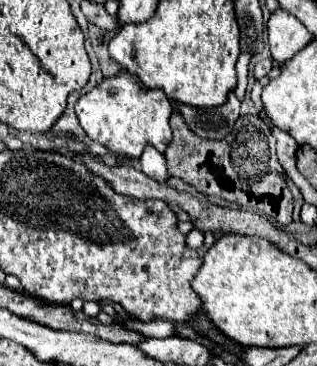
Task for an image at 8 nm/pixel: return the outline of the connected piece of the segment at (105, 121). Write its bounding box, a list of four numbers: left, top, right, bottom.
[75,71,171,159]

